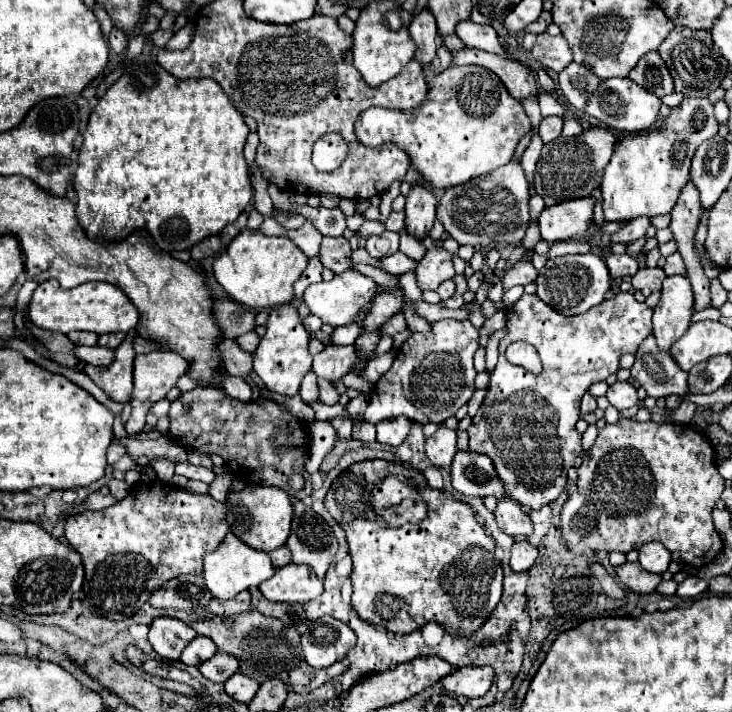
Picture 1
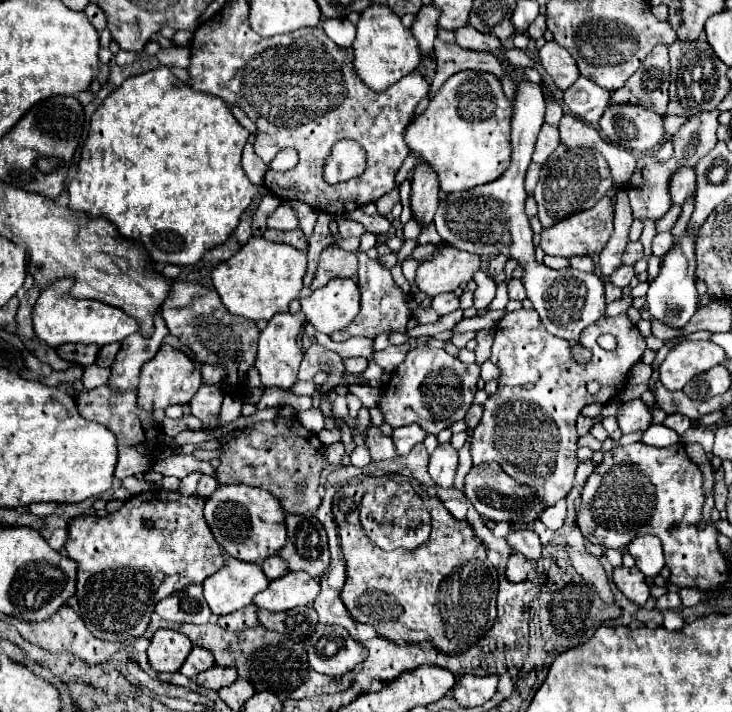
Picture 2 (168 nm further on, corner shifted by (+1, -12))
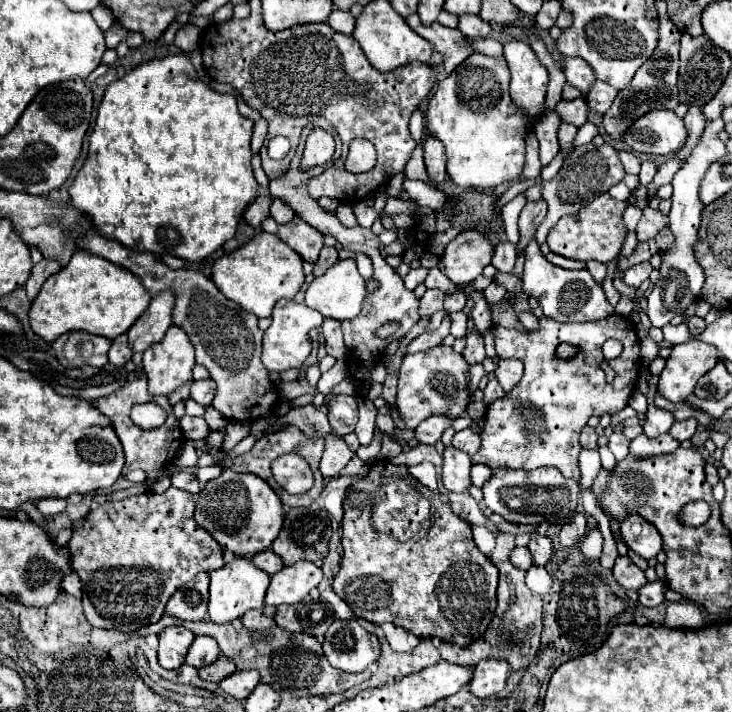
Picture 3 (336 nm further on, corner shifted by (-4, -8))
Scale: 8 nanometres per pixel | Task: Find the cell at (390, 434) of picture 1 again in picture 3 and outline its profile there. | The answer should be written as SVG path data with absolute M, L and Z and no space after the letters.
M429 416L415 428L415 440L423 444L435 444L449 426L451 420L447 420L445 416Z

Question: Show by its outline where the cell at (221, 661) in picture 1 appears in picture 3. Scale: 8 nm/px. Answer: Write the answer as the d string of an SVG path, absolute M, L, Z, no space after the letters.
M219 658L217 662L199 668L199 676L201 676L201 680L205 680L205 682L221 682L223 678L231 676L235 670L237 670L237 668L235 668L235 664L233 664L231 660Z

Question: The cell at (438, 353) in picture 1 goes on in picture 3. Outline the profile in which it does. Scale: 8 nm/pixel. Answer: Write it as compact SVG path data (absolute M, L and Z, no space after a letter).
M435 346L425 352L407 354L399 368L399 392L397 392L397 410L407 428L415 428L427 416L447 416L459 418L465 414L471 402L469 394L469 364L465 358L449 346Z

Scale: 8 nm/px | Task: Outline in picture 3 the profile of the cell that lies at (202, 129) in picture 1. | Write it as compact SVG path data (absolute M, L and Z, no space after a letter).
M175 54L175 56L167 56L161 60L151 60L145 62L141 66L137 66L135 70L131 70L125 78L115 80L107 86L103 102L99 106L99 114L97 114L97 122L95 122L95 130L89 138L89 156L83 164L83 168L79 170L79 174L75 176L71 188L69 188L69 196L71 196L71 204L75 208L79 208L81 212L87 212L87 216L93 218L95 230L111 240L119 240L123 246L137 250L137 252L151 252L157 256L169 254L169 256L177 256L189 262L201 262L203 258L207 258L209 254L213 254L223 242L231 240L237 232L237 224L245 212L245 208L255 200L257 196L257 180L253 176L253 168L251 168L251 132L253 132L253 122L245 116L239 114L237 110L237 100L231 94L219 94L215 90L211 90L207 84L203 84L197 78L197 72L193 68L193 64L189 62L189 58L185 54Z

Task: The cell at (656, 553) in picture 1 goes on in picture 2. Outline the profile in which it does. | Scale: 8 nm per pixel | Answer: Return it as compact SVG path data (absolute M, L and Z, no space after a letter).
M644 534L644 536L636 536L636 540L632 540L626 546L628 554L636 560L638 570L652 578L656 574L660 574L660 570L664 568L664 554L662 554L662 544L656 536Z

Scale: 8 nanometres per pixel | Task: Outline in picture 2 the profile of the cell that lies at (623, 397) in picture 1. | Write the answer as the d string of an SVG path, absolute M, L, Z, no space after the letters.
M640 398L622 404L618 414L616 414L616 418L618 418L622 434L646 432L646 428L650 428L654 424L650 406L644 400L640 400Z

